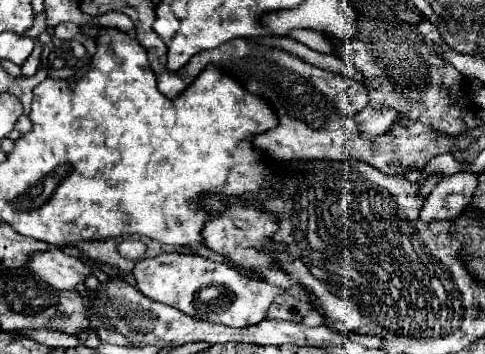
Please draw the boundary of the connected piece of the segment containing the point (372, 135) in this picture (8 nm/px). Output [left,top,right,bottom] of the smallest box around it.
[354,107,398,139]

